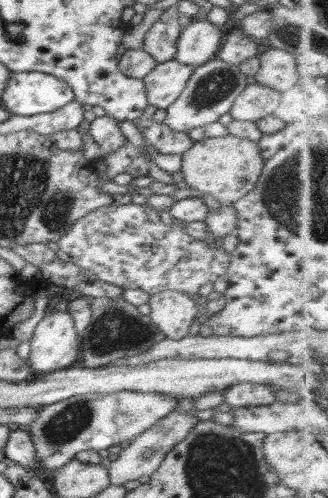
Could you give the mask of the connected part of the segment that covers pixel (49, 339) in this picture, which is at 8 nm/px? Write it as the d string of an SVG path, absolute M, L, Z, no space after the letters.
M47 311L37 325L27 362L39 375L59 372L80 363L80 341L68 312Z

